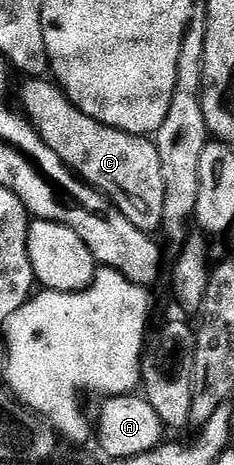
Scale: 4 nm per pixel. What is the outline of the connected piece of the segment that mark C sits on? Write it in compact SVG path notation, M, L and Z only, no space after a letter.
M31 78L26 83L19 92L22 115L30 120L49 150L53 150L83 183L104 193L137 230L158 233L165 214L165 182L161 178L161 158L157 158L154 139L146 135L134 136L89 118L50 79Z

